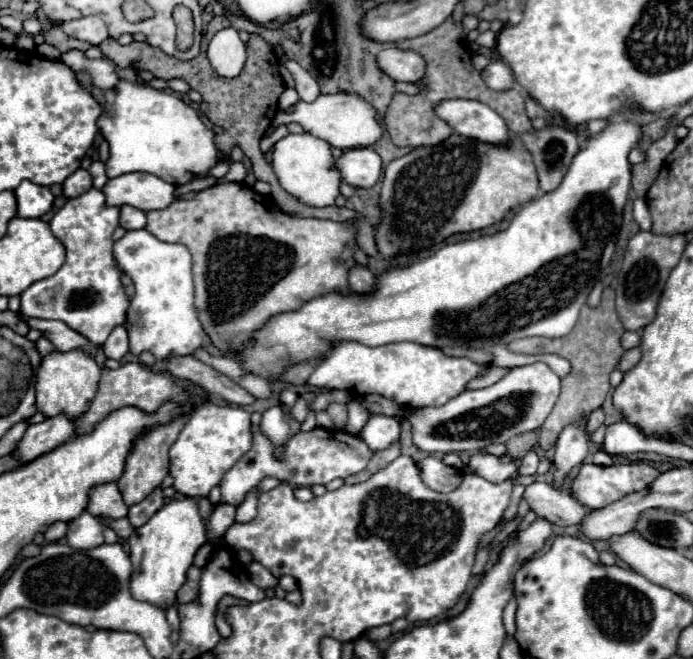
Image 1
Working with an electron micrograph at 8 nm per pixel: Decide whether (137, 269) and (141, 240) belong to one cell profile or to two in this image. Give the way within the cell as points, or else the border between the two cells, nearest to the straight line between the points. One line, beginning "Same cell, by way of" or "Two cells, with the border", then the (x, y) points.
Same cell, by way of (153, 249)

